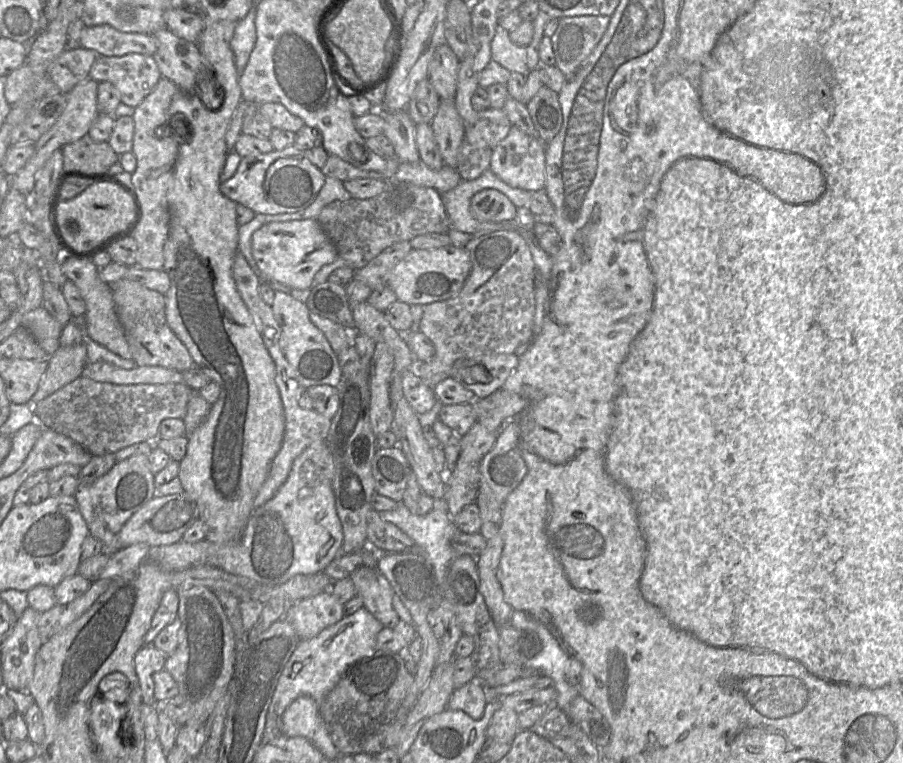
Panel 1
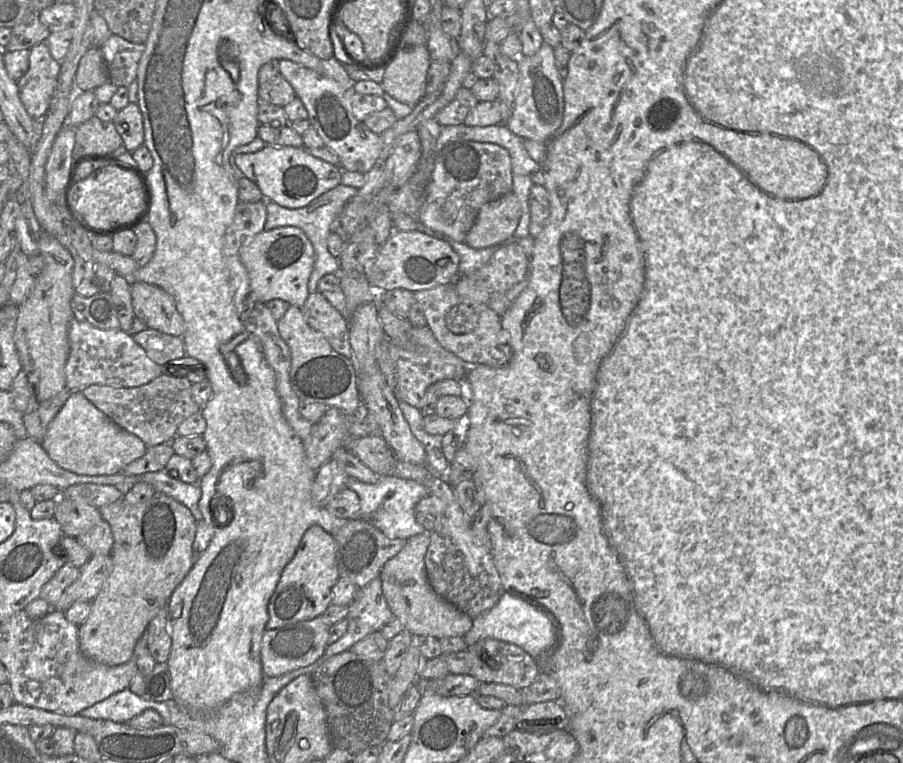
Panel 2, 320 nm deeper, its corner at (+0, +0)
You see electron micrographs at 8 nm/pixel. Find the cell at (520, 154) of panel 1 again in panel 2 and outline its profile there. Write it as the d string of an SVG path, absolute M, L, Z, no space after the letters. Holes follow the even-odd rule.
M543 43L534 55L520 55L515 60L519 77L513 111L506 126L523 139L545 142L560 127L564 111L563 79L555 65L554 48Z

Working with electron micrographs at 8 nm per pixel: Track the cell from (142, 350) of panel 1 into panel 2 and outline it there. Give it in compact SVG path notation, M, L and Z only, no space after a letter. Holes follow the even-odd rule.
M131 280L134 316L147 328L172 336L183 337L185 322L176 308L173 297L162 288Z

